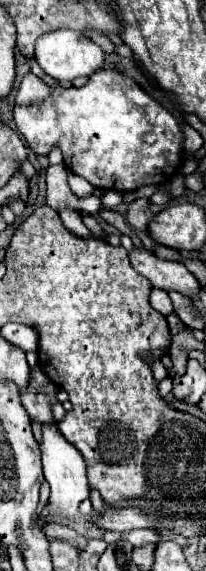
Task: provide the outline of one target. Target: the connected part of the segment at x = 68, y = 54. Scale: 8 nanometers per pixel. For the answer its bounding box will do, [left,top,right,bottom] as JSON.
[35,30,105,82]

